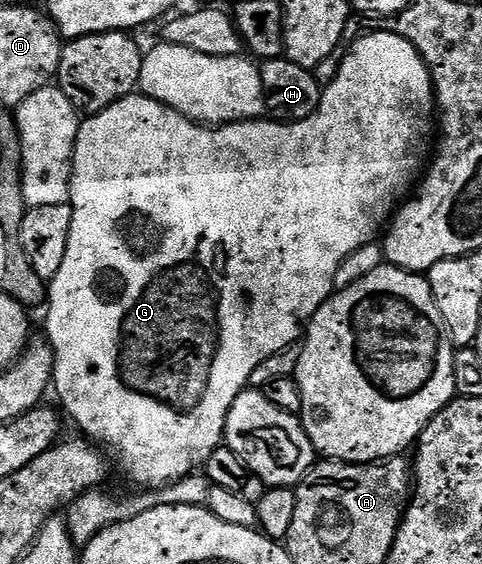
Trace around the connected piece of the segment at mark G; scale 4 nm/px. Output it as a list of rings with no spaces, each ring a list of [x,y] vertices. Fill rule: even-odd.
[[[384,29],[384,31],[373,30],[370,37],[361,37],[349,47],[352,48],[349,49],[348,56],[345,54],[341,58],[340,68],[334,77],[334,81],[323,88],[320,104],[316,112],[297,123],[285,123],[283,121],[273,121],[268,117],[261,117],[259,119],[241,119],[235,123],[226,123],[217,127],[201,125],[192,119],[187,119],[182,113],[154,101],[149,95],[143,93],[127,95],[125,99],[120,99],[114,105],[102,109],[97,115],[87,116],[81,122],[76,134],[74,153],[72,154],[72,194],[70,196],[72,224],[70,225],[70,241],[66,245],[66,257],[62,261],[62,269],[58,269],[58,273],[46,287],[46,308],[48,307],[48,332],[46,332],[46,338],[54,353],[52,387],[54,388],[54,395],[56,391],[61,405],[64,406],[65,412],[63,411],[63,414],[65,416],[68,414],[85,431],[83,434],[89,440],[95,441],[101,448],[109,447],[116,454],[121,469],[137,483],[137,488],[167,487],[168,484],[176,483],[179,479],[186,479],[189,475],[199,472],[203,468],[204,464],[208,462],[210,453],[214,453],[217,447],[221,446],[224,437],[224,426],[228,420],[230,409],[236,398],[249,386],[254,369],[266,361],[267,358],[270,358],[271,355],[286,350],[301,338],[302,328],[307,324],[308,320],[315,316],[317,309],[322,304],[329,302],[334,291],[336,274],[344,260],[348,259],[358,249],[362,249],[368,243],[373,242],[385,230],[386,224],[394,214],[394,208],[413,190],[414,184],[421,178],[422,172],[425,170],[426,160],[430,155],[428,142],[431,139],[433,142],[434,139],[434,92],[432,90],[432,78],[427,65],[424,64],[423,57],[418,53],[418,49],[414,49],[414,45],[410,45],[410,41],[398,37],[390,29]]]

